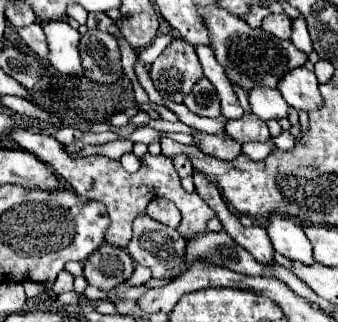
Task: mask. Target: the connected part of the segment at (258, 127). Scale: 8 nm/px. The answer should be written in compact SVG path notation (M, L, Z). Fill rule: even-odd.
M245 113L241 119L229 121L227 127L225 127L225 133L232 139L239 141L239 143L271 139L267 123L263 119L259 119L259 117L255 117L253 113Z

